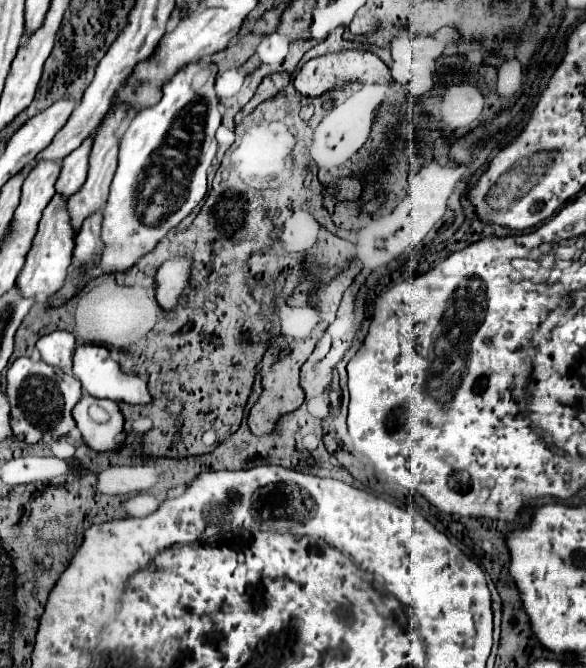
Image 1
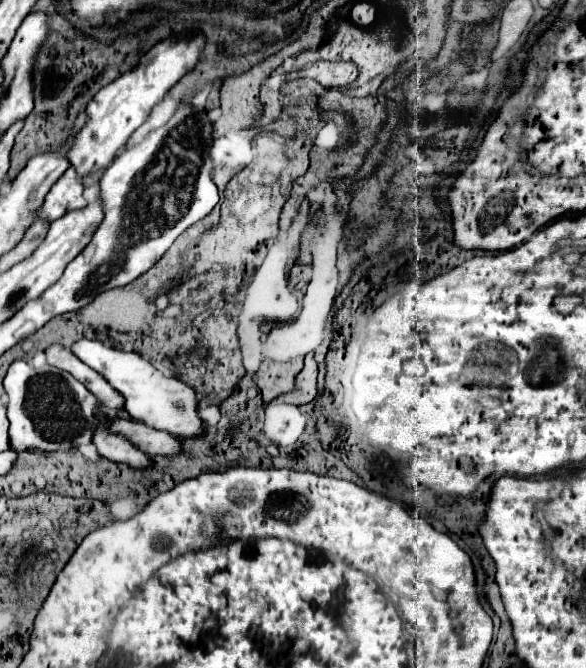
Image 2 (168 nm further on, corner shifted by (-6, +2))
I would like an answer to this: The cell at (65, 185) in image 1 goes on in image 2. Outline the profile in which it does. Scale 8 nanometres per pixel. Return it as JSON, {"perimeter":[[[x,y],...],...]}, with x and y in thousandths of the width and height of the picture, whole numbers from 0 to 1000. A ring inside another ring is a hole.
{"perimeter":[[[118,251],[87,281],[87,287],[77,293],[73,311],[67,317],[67,326],[80,335],[101,329],[101,323],[111,323],[121,314],[145,311],[148,299],[142,296],[142,275],[138,266],[128,260],[125,251]]]}

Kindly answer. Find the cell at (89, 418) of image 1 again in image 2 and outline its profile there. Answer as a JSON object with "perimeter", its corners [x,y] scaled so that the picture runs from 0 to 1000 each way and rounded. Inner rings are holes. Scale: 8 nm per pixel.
{"perimeter":[[[179,638],[162,644],[159,665],[166,668],[166,677],[196,692],[196,695],[217,695],[220,701],[258,701],[258,686],[247,683],[237,671],[230,671],[217,656],[189,650]]]}

